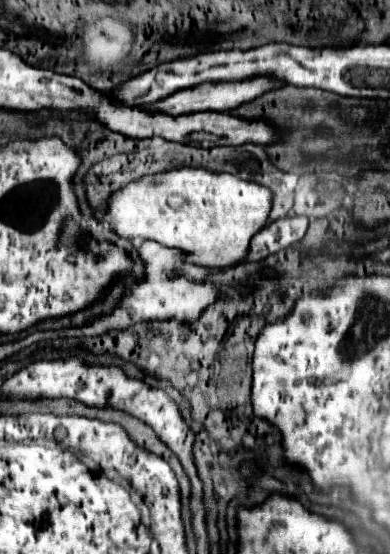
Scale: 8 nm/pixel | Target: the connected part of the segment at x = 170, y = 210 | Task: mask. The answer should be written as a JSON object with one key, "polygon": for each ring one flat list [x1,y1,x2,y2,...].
{"polygon":[[202,168,174,170,158,178,132,182,108,200,108,212,96,214,106,228,118,234,120,246,126,240,156,240,168,248,188,252,194,264,230,266,248,254,250,240,268,224,272,192,254,182,240,180,232,174,214,174]]}

